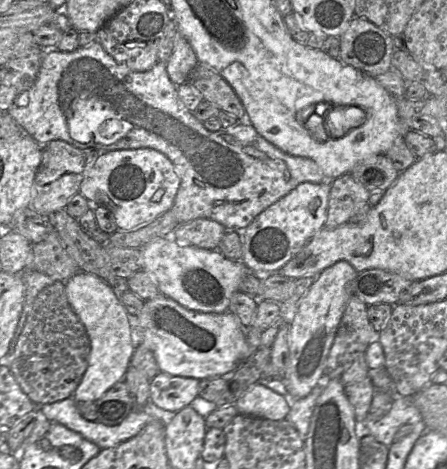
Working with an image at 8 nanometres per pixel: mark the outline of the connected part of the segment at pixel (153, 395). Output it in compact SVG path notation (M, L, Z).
M160 371L150 381L150 400L162 409L177 412L199 397L199 381Z

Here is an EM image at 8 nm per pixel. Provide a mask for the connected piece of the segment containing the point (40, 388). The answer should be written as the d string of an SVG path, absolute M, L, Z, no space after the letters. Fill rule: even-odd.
M55 281L38 293L9 367L22 391L36 405L72 396L89 363L90 339L83 323L69 304L65 283L66 281Z

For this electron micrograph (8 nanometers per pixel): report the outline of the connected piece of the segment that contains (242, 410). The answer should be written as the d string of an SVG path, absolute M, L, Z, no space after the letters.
M257 382L237 400L235 406L238 414L279 421L287 417L291 401Z

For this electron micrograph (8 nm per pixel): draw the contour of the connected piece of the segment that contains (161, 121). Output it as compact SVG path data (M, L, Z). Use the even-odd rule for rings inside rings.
M98 40L72 52L60 51L53 47L42 49L41 67L35 83L28 91L27 105L13 104L7 113L41 145L46 145L52 140L64 140L77 148L95 149L99 155L113 150L139 148L151 148L163 153L172 162L180 179L173 206L169 210L175 215L179 224L198 218L207 218L220 223L227 231L231 230L231 226L237 226L234 230L245 230L264 210L262 200L258 200L257 197L257 194L264 189L265 192L271 192L271 186L287 185L289 190L277 197L275 199L277 202L300 183L327 181L315 161L284 153L258 132L259 143L263 149L251 145L252 140L246 140L246 146L250 147L245 148L243 144L228 144L225 136L247 131L240 122L215 132L206 129L203 122L198 120L182 103L178 96L178 86L170 80L164 62L157 62L147 71L134 72L118 63ZM242 207L244 207L244 212L247 212L244 219L228 217L229 211L241 210Z

